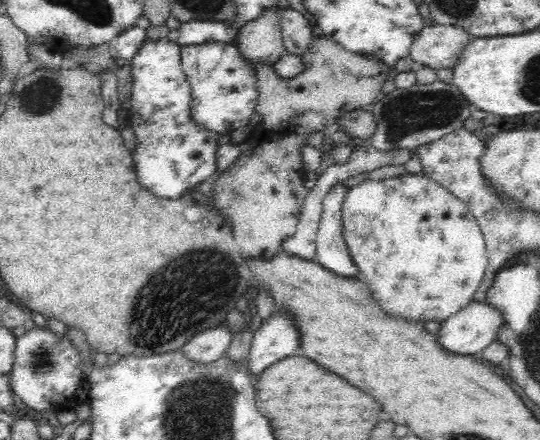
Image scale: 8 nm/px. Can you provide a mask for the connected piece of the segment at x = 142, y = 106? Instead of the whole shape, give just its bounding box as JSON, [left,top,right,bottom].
[128,36,221,200]

